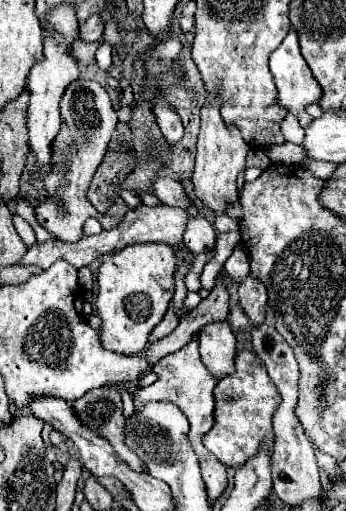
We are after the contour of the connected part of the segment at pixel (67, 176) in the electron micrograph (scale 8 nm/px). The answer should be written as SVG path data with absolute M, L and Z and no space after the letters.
M73 81L61 99L61 131L53 141L51 173L45 177L45 187L49 191L47 201L43 201L35 213L39 225L57 235L61 241L77 241L83 237L83 223L89 217L97 217L97 211L87 201L85 191L97 171L99 163L107 153L107 145L117 125L117 113L109 99L107 89L97 81Z

